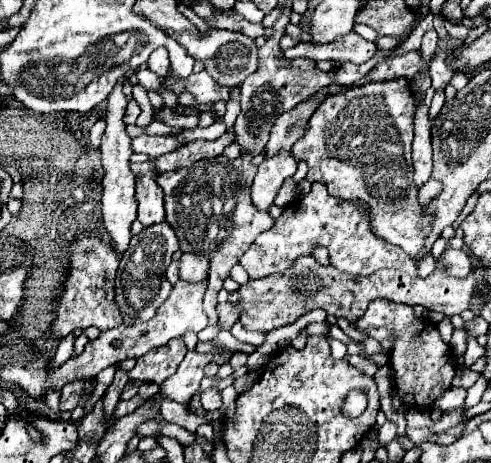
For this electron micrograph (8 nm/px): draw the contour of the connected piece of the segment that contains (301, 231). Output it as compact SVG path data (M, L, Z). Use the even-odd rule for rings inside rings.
M314 183L312 191L306 197L300 197L294 203L290 203L274 221L272 229L256 237L252 247L242 255L240 265L248 271L250 279L262 279L276 271L286 271L296 261L296 257L310 255L312 247L316 245L326 247L330 251L332 267L346 273L370 275L386 267L408 271L410 275L418 273L414 261L410 261L410 257L400 247L390 245L384 239L372 235L370 215L364 203L332 197L320 183Z

